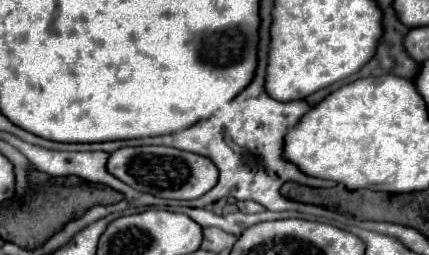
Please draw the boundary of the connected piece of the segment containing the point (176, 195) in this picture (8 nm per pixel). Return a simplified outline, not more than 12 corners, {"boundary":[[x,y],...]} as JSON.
{"boundary":[[126,146],[108,172],[168,200],[194,200],[218,182],[206,156]]}

